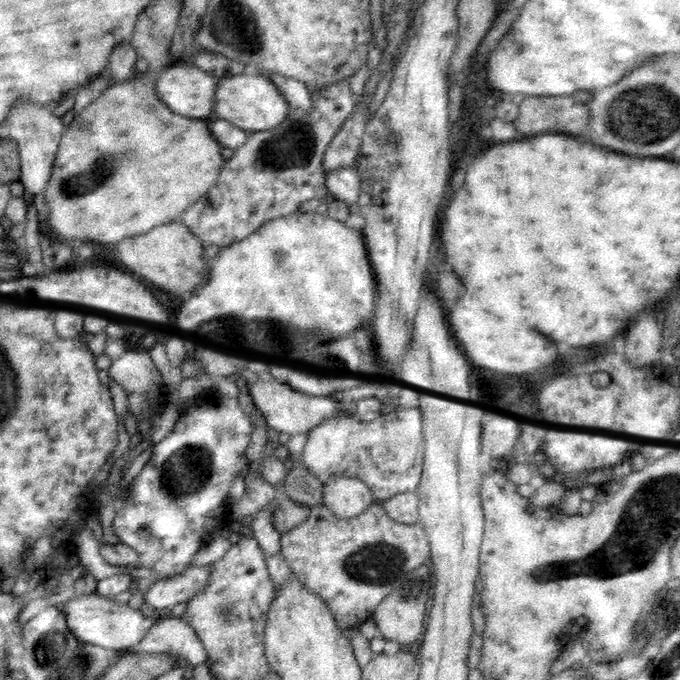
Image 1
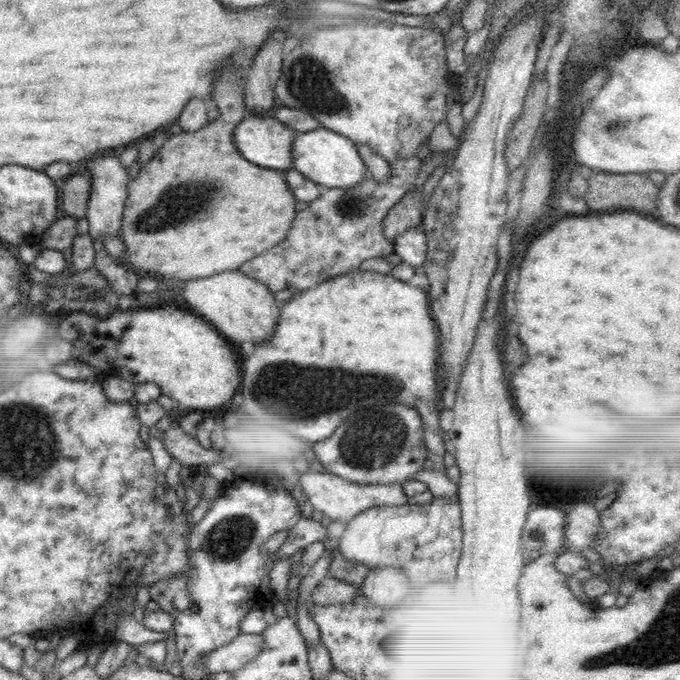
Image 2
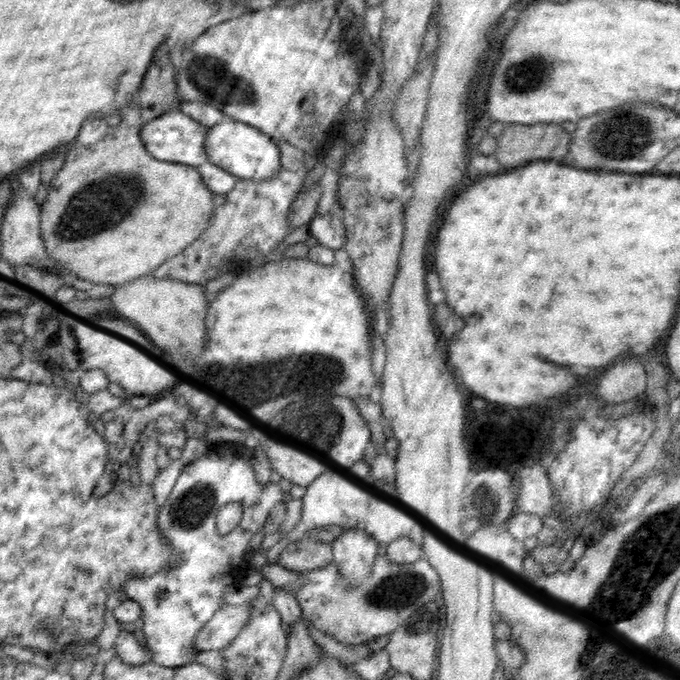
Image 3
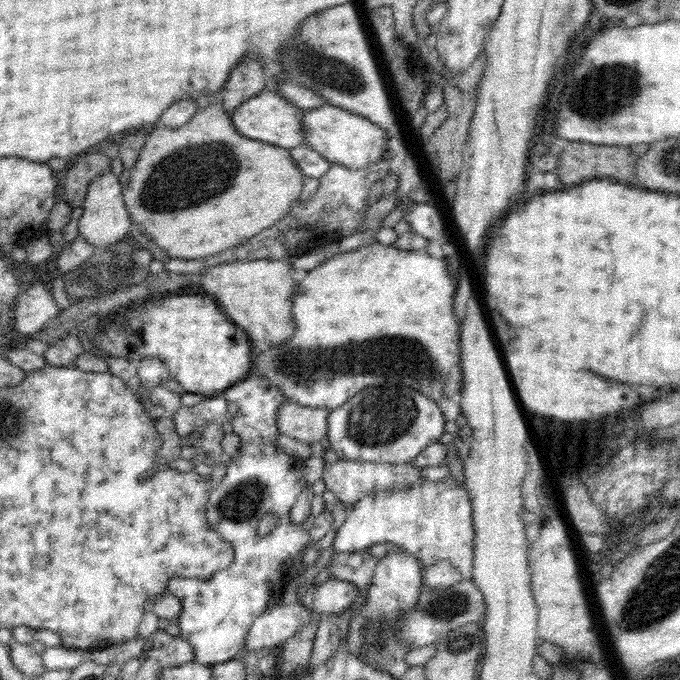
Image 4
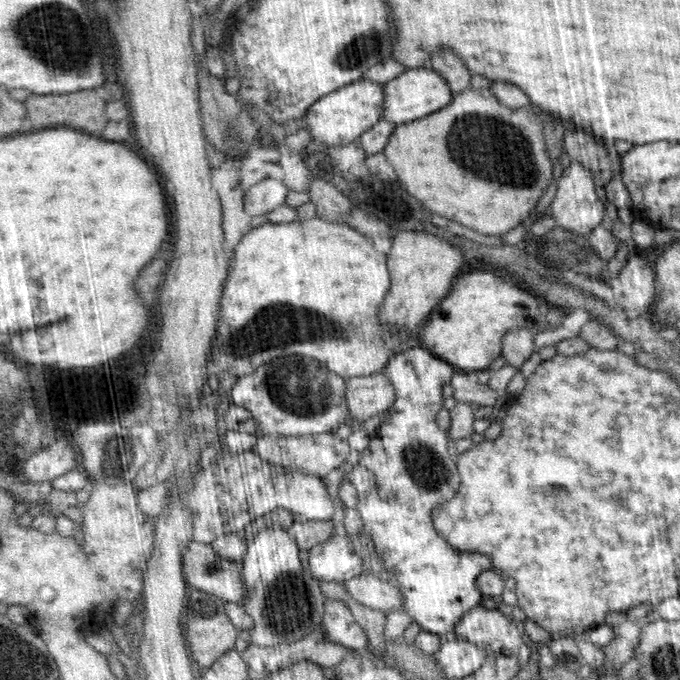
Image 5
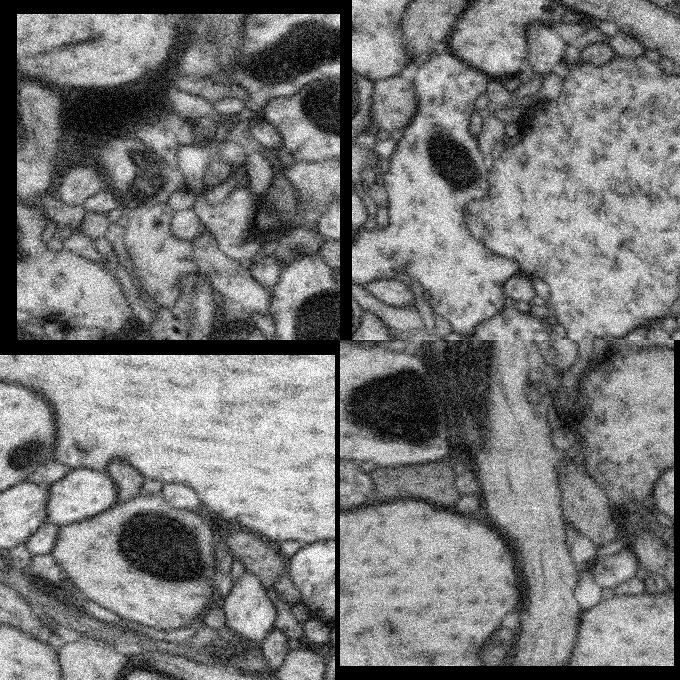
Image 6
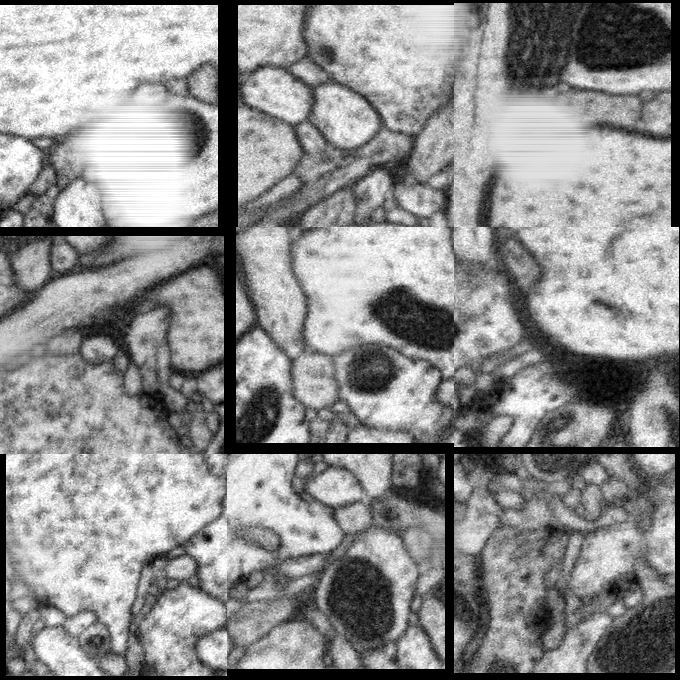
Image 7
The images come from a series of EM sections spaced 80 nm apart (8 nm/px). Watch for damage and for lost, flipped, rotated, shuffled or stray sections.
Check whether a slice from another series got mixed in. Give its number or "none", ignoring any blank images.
none

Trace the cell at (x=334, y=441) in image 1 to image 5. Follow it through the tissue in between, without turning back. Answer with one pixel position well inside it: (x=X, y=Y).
(x=234, y=490)

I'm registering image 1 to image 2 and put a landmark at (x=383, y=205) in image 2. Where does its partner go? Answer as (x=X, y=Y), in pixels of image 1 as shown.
(x=319, y=147)

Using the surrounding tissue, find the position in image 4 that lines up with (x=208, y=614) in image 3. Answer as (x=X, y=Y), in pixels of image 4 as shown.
(x=245, y=615)

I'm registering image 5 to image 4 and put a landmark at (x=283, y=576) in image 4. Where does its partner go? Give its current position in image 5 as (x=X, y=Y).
(x=384, y=546)

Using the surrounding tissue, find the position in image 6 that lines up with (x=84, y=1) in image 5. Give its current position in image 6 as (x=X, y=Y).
(x=438, y=371)

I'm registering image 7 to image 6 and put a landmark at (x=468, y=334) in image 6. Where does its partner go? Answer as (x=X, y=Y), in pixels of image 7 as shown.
(x=224, y=615)

